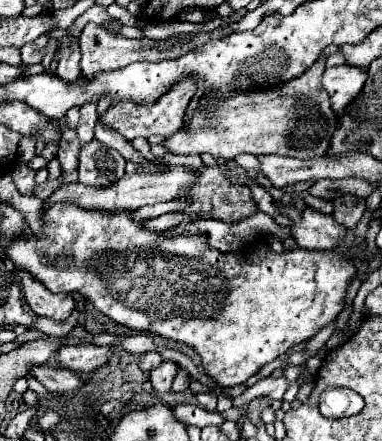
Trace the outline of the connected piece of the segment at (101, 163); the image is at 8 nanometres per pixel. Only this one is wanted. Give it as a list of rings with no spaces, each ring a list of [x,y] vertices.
[[[92,140],[82,146],[80,150],[80,182],[84,186],[94,188],[106,188],[118,182],[124,176],[126,160],[108,146],[98,144],[98,140]]]

